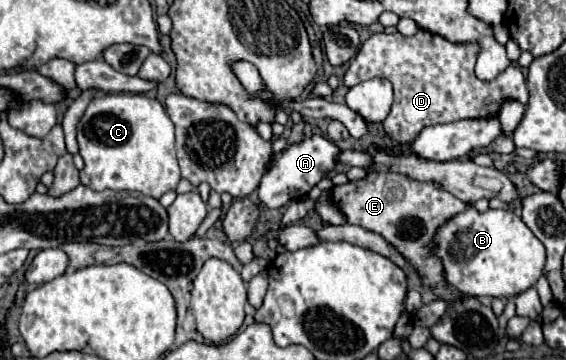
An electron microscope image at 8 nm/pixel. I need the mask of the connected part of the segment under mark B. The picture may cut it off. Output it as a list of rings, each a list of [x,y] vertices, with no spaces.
[[[468,207],[464,213],[458,213],[438,229],[434,249],[446,267],[448,283],[454,285],[456,289],[464,289],[466,295],[474,297],[488,295],[508,299],[524,293],[540,279],[546,257],[544,245],[534,237],[534,233],[524,225],[524,221],[518,215],[510,213],[508,209],[488,209],[486,213],[478,213],[474,207]]]

